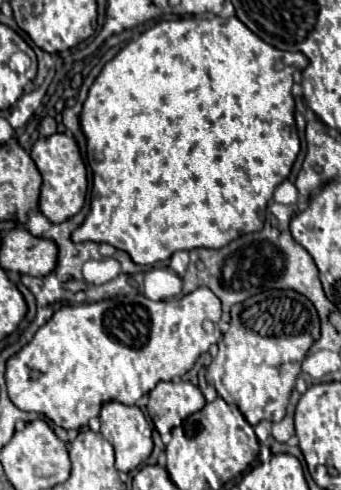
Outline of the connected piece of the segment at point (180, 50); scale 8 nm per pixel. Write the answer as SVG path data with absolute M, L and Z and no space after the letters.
M185 16L172 21L160 21L148 31L144 31L138 39L130 41L112 61L108 61L94 85L88 91L84 101L84 109L80 115L82 131L88 139L88 161L94 171L94 187L90 213L84 223L72 233L72 241L96 241L110 243L116 249L126 251L134 263L152 265L156 261L166 261L174 251L190 251L198 247L220 249L228 245L232 239L240 235L260 231L266 219L266 205L272 199L274 189L288 177L292 163L300 151L298 129L294 121L294 97L292 97L292 63L294 71L298 69L298 53L280 51L268 43L264 43L258 35L254 35L238 17L212 17L198 19Z

